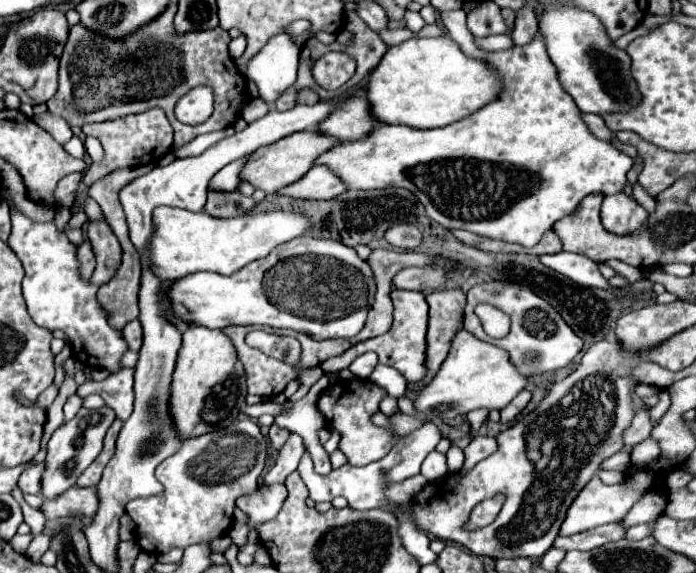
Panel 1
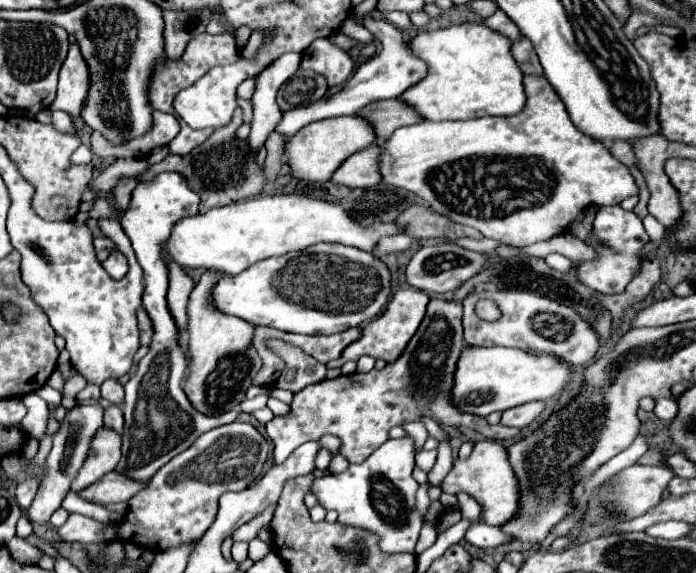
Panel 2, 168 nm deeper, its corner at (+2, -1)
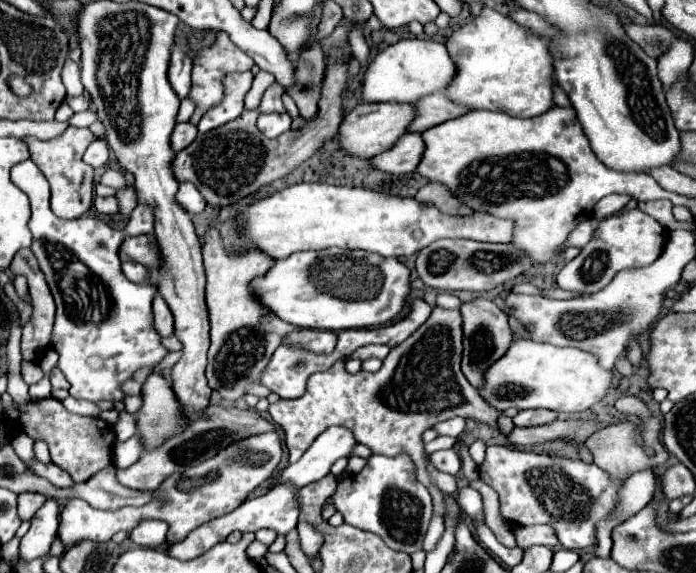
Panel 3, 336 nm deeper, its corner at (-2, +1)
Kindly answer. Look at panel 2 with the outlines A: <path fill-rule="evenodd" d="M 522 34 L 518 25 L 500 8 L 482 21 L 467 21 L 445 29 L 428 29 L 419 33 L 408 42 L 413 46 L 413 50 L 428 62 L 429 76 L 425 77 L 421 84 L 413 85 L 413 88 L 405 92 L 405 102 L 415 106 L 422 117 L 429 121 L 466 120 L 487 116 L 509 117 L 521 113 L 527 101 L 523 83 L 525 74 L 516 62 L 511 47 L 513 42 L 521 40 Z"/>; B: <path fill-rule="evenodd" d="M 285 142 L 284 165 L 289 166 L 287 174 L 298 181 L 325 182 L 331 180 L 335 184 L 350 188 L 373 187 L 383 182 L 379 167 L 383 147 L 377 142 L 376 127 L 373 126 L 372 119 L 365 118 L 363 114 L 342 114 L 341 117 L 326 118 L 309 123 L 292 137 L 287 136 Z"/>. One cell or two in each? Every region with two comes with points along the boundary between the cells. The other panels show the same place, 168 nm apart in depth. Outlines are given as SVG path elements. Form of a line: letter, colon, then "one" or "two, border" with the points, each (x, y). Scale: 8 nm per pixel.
A: two, border (480, 21), (502, 32), (512, 42)
B: two, border (377, 143), (371, 144), (361, 151), (356, 151), (333, 173), (331, 179)

